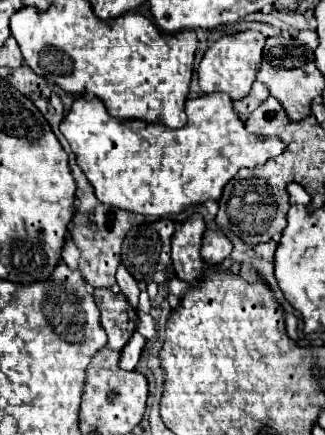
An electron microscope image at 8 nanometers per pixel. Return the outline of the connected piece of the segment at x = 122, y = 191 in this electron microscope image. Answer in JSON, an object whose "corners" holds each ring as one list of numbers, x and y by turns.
{"corners":[[206,94,188,100,186,114,186,126,168,130,168,126,158,122,144,122,138,118,114,118,106,112,106,106,96,96,84,96,74,100,70,112,60,124,60,132,68,140,72,152,76,154,80,170,94,186,96,198,100,202,154,218,178,214,184,208,192,204,204,204,206,200,218,200,226,182,230,182,242,166,254,168,256,164,264,164,266,160,282,154,286,148,280,138,264,138,248,132,244,122,236,114,228,94]]}

